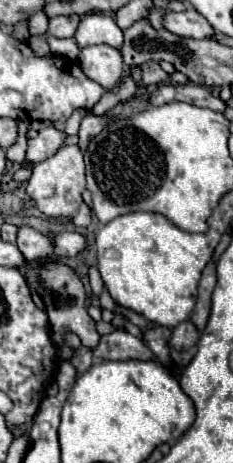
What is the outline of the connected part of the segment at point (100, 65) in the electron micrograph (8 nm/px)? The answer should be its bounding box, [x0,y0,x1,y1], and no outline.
[77,45,123,91]

